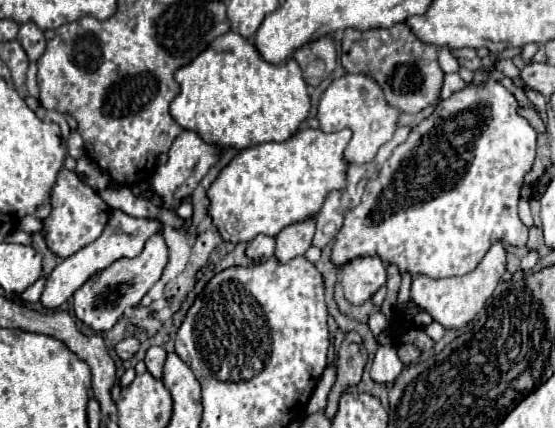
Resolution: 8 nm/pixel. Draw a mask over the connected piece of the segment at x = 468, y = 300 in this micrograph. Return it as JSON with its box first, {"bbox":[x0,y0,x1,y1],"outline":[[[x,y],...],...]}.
{"bbox":[411,241,507,329],"outline":[[[501,241],[493,243],[491,249],[485,253],[485,257],[479,261],[479,265],[469,271],[467,275],[459,277],[445,277],[445,279],[431,279],[427,275],[415,275],[411,285],[411,299],[423,307],[435,321],[439,321],[445,329],[459,329],[465,327],[485,305],[485,301],[495,291],[501,275],[505,273],[507,265],[507,253]]]}

